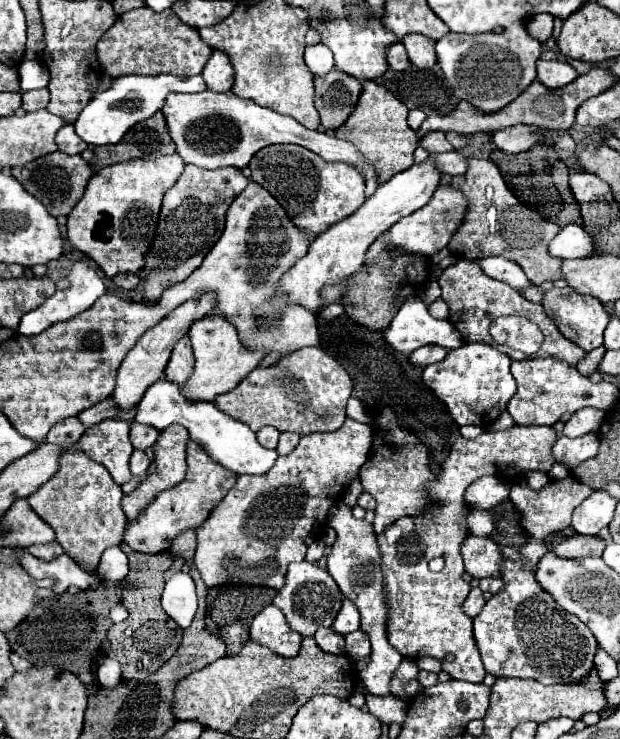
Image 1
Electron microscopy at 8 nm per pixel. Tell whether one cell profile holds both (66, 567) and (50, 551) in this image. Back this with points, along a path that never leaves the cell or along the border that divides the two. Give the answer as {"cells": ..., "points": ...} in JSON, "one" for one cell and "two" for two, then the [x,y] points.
{"cells":"two","points":[[27,549],[32,556],[44,562],[54,561],[54,558],[59,558],[65,553]]}

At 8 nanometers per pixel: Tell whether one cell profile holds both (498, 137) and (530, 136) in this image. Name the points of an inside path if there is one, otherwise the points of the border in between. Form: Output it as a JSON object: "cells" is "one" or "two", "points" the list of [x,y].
{"cells":"one","points":[[514,140]]}

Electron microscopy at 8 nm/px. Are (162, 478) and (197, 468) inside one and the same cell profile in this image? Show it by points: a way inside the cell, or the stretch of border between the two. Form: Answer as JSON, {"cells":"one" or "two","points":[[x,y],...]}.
{"cells":"two","points":[[129,521],[138,519],[138,516],[158,497],[158,494],[171,490],[184,481],[187,472],[187,445],[189,439]]}

